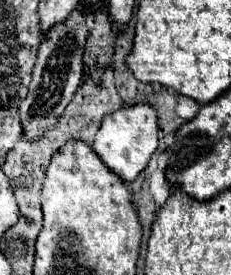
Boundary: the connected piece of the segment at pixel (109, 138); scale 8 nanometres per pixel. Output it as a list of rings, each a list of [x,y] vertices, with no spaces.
[[[138,102],[124,106],[114,114],[108,114],[94,138],[92,148],[104,160],[104,164],[116,172],[124,182],[132,182],[146,166],[150,156],[158,148],[158,112],[150,102]]]

